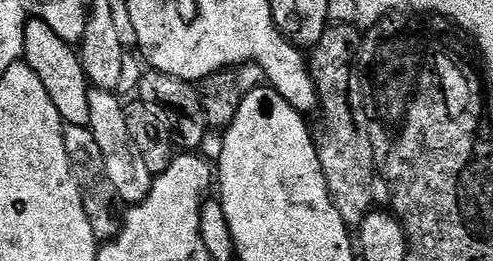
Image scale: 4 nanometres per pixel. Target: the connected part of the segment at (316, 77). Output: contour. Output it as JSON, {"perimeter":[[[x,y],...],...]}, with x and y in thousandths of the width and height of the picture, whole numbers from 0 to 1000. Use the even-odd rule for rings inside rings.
{"perimeter":[[[673,92],[657,142],[629,188],[625,268],[641,333],[649,506],[639,525],[641,586],[661,682],[673,782],[686,805],[690,854],[728,866],[757,808],[755,716],[746,705],[746,648],[753,640],[755,586],[748,552],[732,525],[716,521],[710,498],[708,429],[714,421],[714,341],[718,333],[718,226],[714,230],[714,92]],[[698,659],[726,659],[722,736],[698,736]]]}

